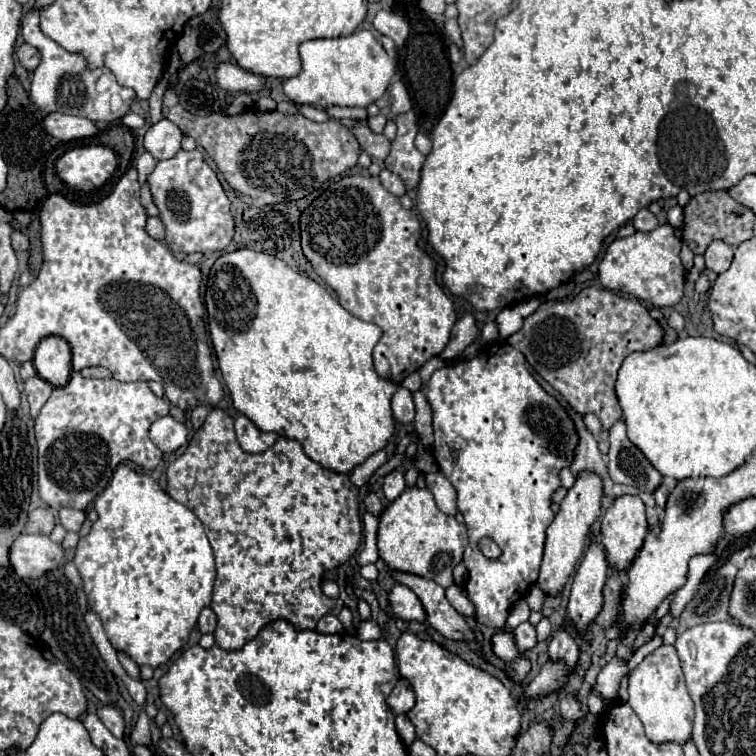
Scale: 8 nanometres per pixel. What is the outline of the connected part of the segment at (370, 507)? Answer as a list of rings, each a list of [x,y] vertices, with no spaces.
[[[372,490],[366,492],[366,496],[364,496],[364,506],[366,506],[368,512],[372,512],[372,514],[376,514],[376,516],[380,516],[380,512],[382,512],[382,504],[380,504],[378,496],[376,496]]]

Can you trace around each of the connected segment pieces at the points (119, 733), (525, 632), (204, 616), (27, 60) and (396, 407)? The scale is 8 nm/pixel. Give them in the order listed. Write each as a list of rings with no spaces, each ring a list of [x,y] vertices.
[[[100,706],[96,710],[96,714],[100,716],[100,720],[106,724],[106,728],[116,736],[122,738],[124,736],[124,716],[118,708],[114,706]]]
[[[522,622],[520,626],[514,628],[514,640],[516,640],[516,646],[518,650],[530,650],[536,646],[536,630],[530,622]]]
[[[206,606],[206,608],[200,612],[198,628],[200,628],[202,634],[210,634],[210,632],[216,630],[216,614],[210,610],[210,606]]]
[[[22,44],[22,46],[16,50],[16,58],[18,58],[18,62],[20,62],[26,70],[34,70],[34,68],[38,66],[38,62],[40,62],[38,50],[32,48],[32,46],[28,46],[28,44]]]
[[[404,386],[398,388],[398,392],[392,398],[392,410],[394,418],[400,424],[412,424],[414,422],[414,402],[412,402],[412,392],[406,390]]]

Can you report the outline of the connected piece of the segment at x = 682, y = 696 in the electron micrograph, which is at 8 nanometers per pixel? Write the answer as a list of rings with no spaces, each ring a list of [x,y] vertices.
[[[660,646],[648,654],[634,670],[628,672],[628,702],[632,710],[642,720],[646,736],[660,742],[678,742],[684,744],[692,734],[694,704],[684,684],[684,674],[674,646]]]

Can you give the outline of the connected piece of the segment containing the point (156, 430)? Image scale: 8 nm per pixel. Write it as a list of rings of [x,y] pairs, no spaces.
[[[162,416],[150,426],[150,440],[162,452],[174,452],[188,442],[188,430],[182,422],[176,422],[172,416]]]

